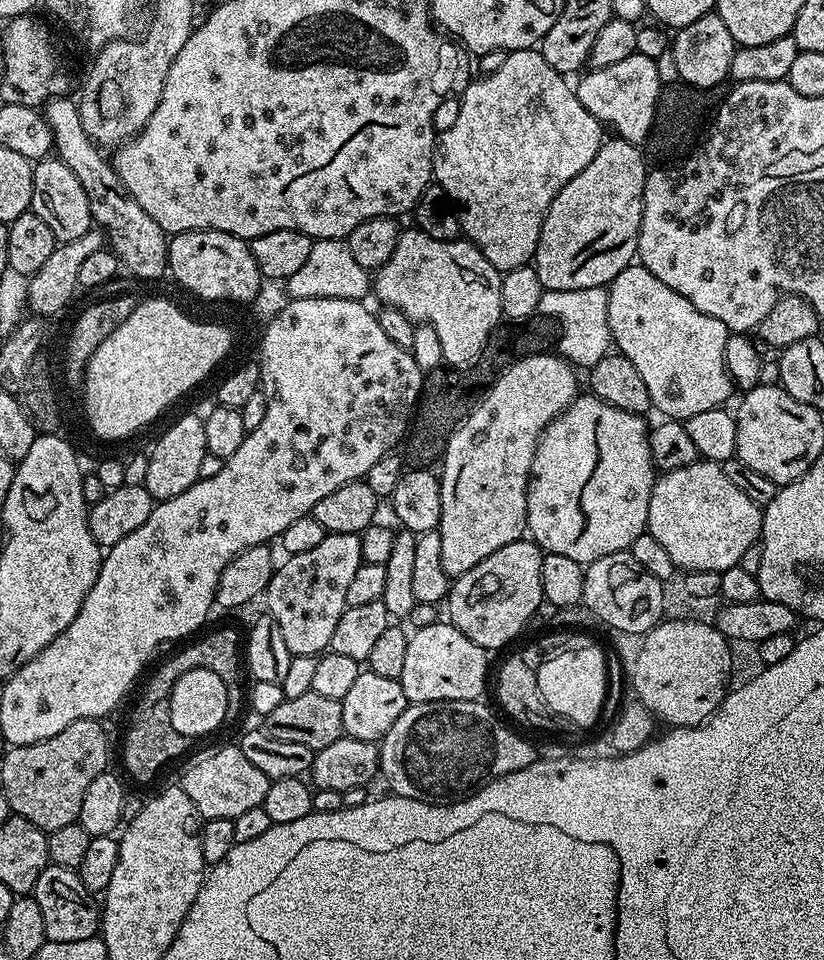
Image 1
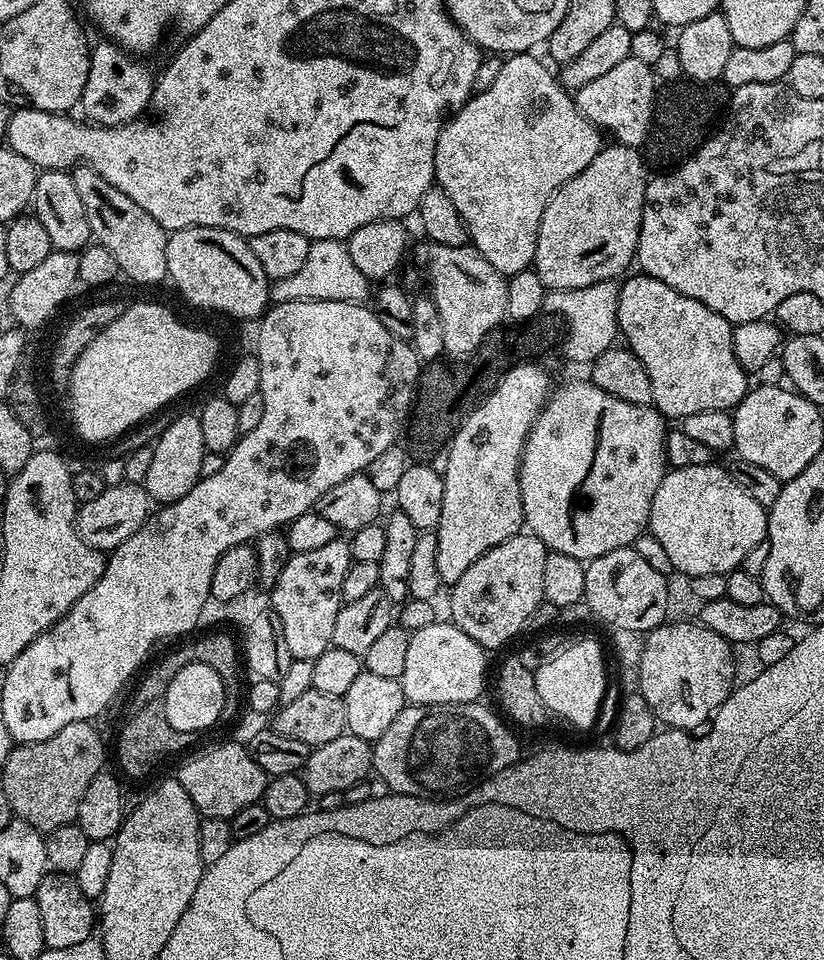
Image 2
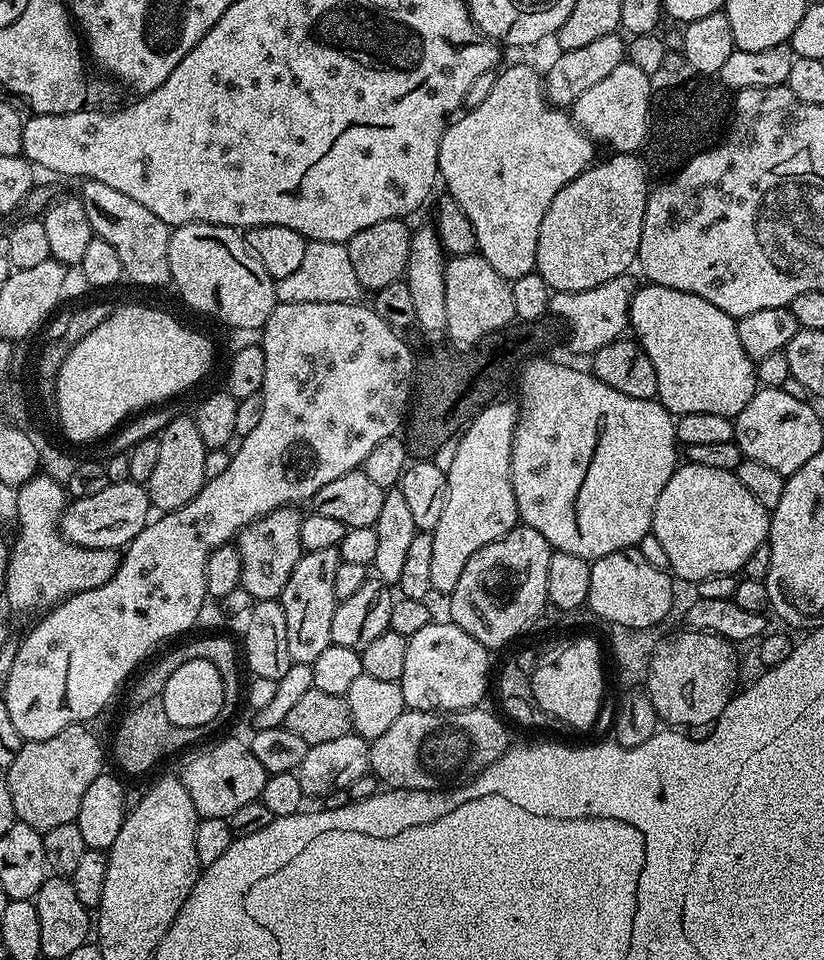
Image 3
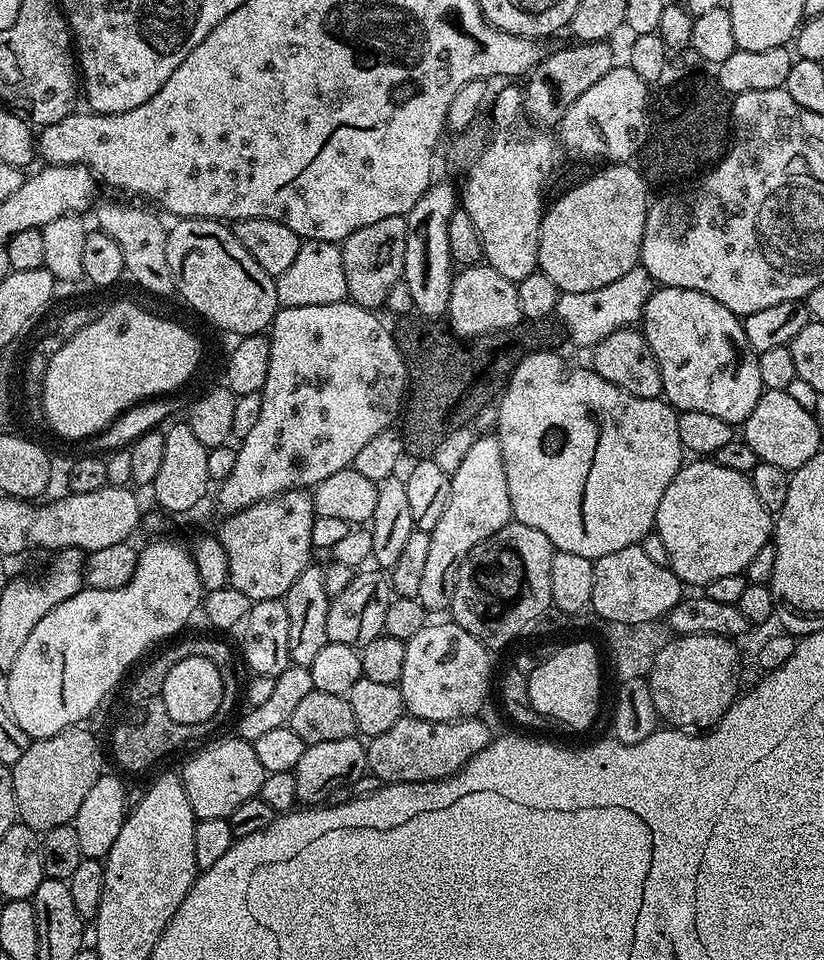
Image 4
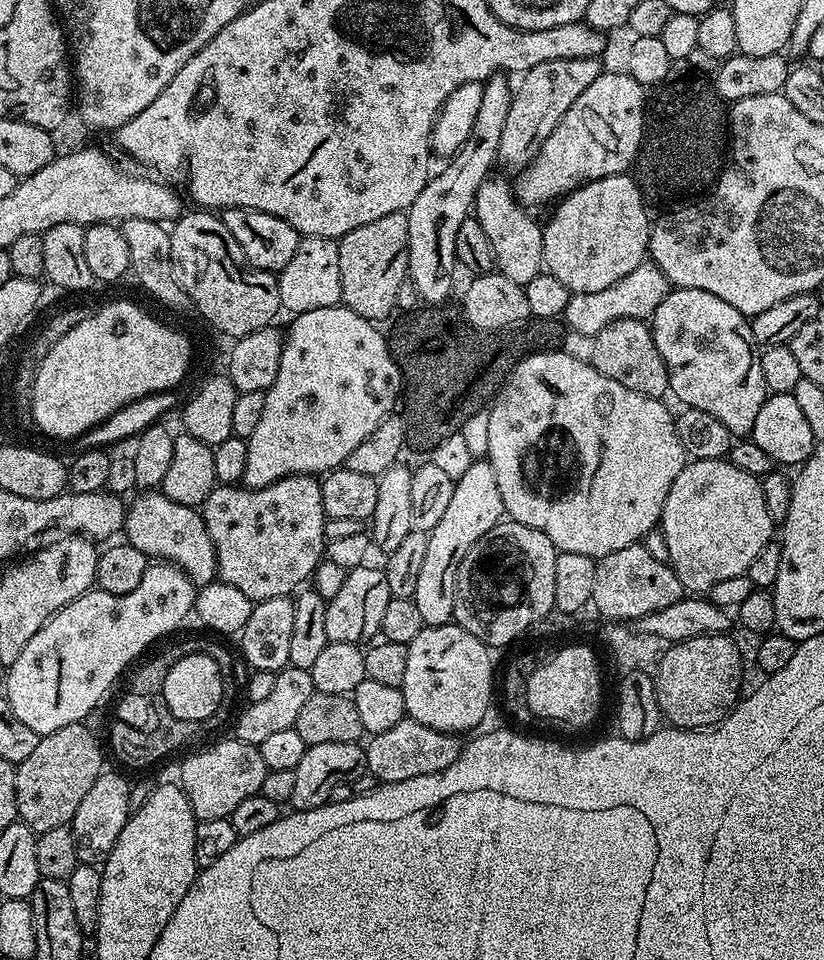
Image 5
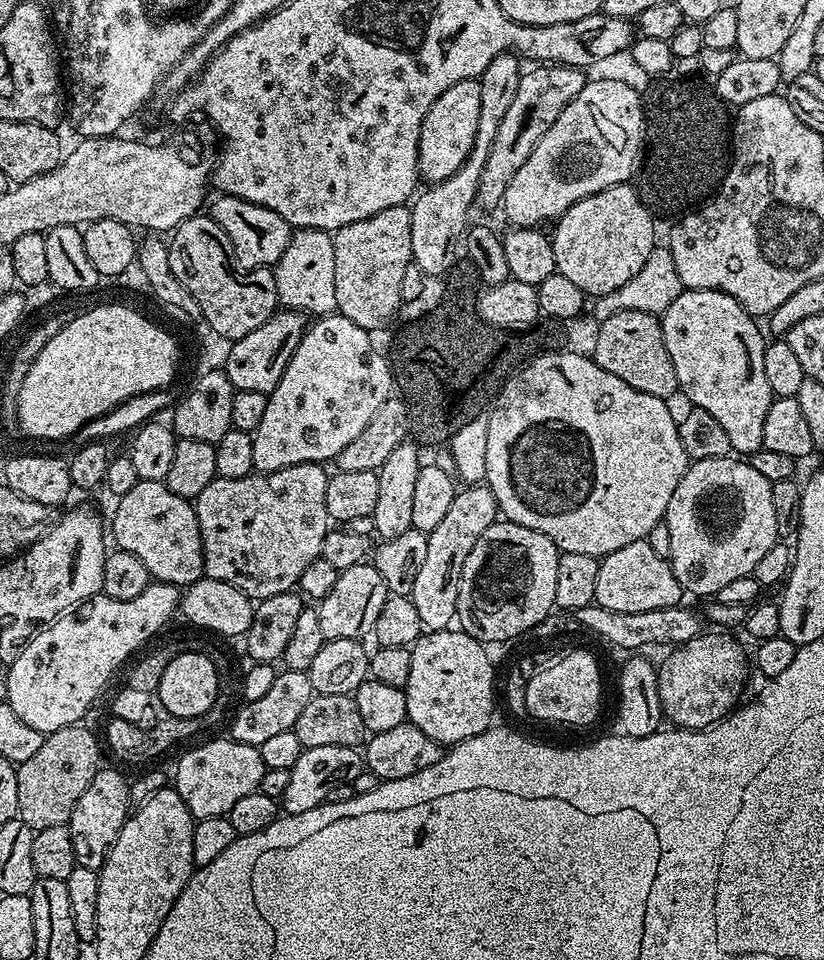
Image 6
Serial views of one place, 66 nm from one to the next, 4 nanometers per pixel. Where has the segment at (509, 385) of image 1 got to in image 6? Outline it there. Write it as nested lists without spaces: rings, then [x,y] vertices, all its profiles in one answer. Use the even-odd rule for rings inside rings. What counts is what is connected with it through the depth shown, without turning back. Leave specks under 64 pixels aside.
[[[468,486],[457,491],[454,502],[450,502],[450,511],[442,518],[442,522],[438,522],[438,526],[434,526],[434,530],[428,533],[426,558],[422,561],[422,570],[418,570],[418,578],[414,581],[411,595],[414,606],[418,610],[418,618],[422,618],[428,632],[445,631],[451,625],[448,623],[456,620],[458,582],[462,574],[462,566],[466,562],[466,557],[470,555],[470,550],[474,550],[474,542],[478,542],[478,538],[482,538],[483,532],[496,523],[497,519],[498,509],[492,491],[487,486]]]

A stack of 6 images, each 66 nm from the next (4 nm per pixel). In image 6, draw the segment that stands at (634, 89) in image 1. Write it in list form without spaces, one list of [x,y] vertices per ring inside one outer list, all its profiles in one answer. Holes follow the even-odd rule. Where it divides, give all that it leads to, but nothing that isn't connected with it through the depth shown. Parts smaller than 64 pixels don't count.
[[[589,79],[587,83],[585,83],[584,89],[566,106],[566,110],[562,110],[562,114],[558,114],[558,118],[554,118],[554,126],[550,126],[550,130],[546,130],[546,134],[542,134],[542,138],[538,138],[534,150],[530,150],[530,158],[526,158],[526,162],[522,162],[522,170],[518,170],[518,174],[514,174],[514,178],[510,178],[510,186],[506,186],[502,213],[504,212],[505,218],[509,220],[509,225],[517,228],[536,228],[540,226],[543,220],[549,220],[549,222],[555,221],[566,209],[570,206],[574,206],[574,202],[578,202],[590,194],[598,194],[602,190],[606,190],[615,184],[629,183],[629,181],[633,179],[634,173],[638,167],[638,161],[642,156],[643,139],[644,101],[641,93],[636,93],[624,80]]]

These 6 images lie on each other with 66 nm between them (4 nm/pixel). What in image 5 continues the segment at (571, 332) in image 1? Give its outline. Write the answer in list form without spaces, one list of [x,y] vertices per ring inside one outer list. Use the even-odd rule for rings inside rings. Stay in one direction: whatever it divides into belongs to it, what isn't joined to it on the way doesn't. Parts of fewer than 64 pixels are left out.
[[[645,262],[634,266],[634,270],[630,270],[630,274],[626,274],[622,278],[618,278],[618,282],[606,286],[606,290],[569,295],[562,320],[573,332],[591,337],[597,336],[599,332],[606,330],[606,326],[610,326],[610,322],[647,321],[654,314],[654,310],[658,310],[658,302],[662,302],[662,298],[666,298],[669,291],[670,285],[666,274],[662,274],[658,265]]]

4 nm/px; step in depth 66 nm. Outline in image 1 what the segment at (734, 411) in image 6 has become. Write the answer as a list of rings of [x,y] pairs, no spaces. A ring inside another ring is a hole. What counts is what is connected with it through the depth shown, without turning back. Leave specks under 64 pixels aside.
[[[639,262],[629,264],[622,274],[613,278],[607,285],[610,302],[610,334],[615,351],[621,356],[630,358],[634,367],[646,382],[646,390],[652,399],[652,408],[660,411],[664,418],[673,421],[685,421],[694,418],[694,414],[702,414],[706,410],[714,410],[729,402],[728,395],[734,392],[730,374],[726,370],[726,342],[729,330],[718,318],[710,318],[710,314],[702,314],[694,302],[682,298],[666,282],[654,278],[650,270],[646,270]]]

